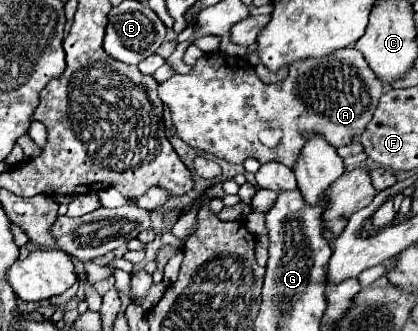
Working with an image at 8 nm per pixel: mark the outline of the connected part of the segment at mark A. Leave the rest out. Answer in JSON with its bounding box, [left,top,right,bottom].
[159,47,383,167]

